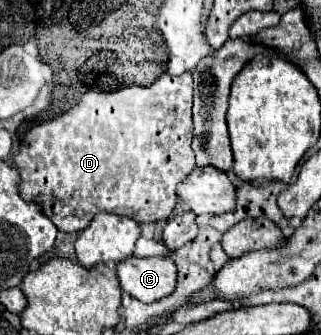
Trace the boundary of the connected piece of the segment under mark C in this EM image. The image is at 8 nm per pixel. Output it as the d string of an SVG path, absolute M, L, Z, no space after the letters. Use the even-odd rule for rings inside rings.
M128 257L120 261L118 279L122 291L142 303L154 303L174 293L178 269L170 257Z

